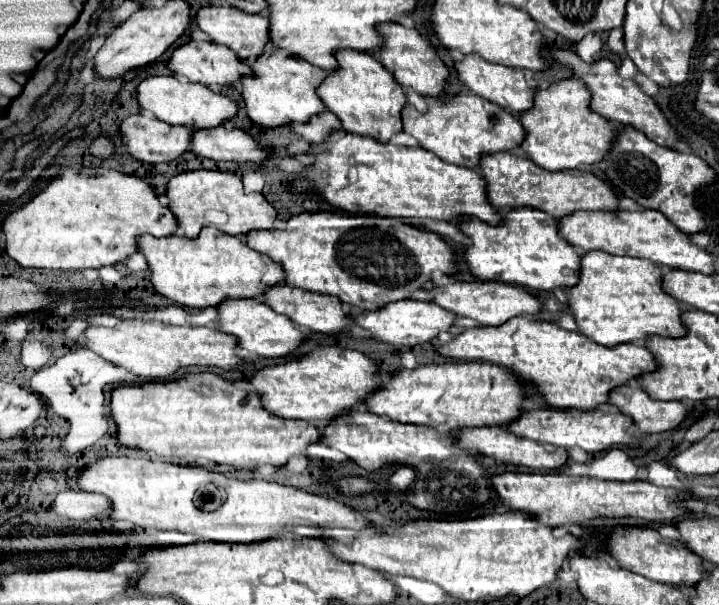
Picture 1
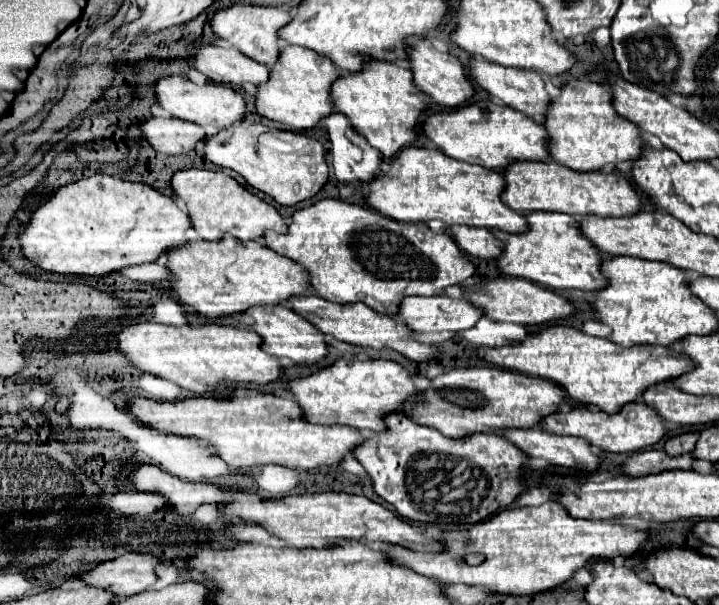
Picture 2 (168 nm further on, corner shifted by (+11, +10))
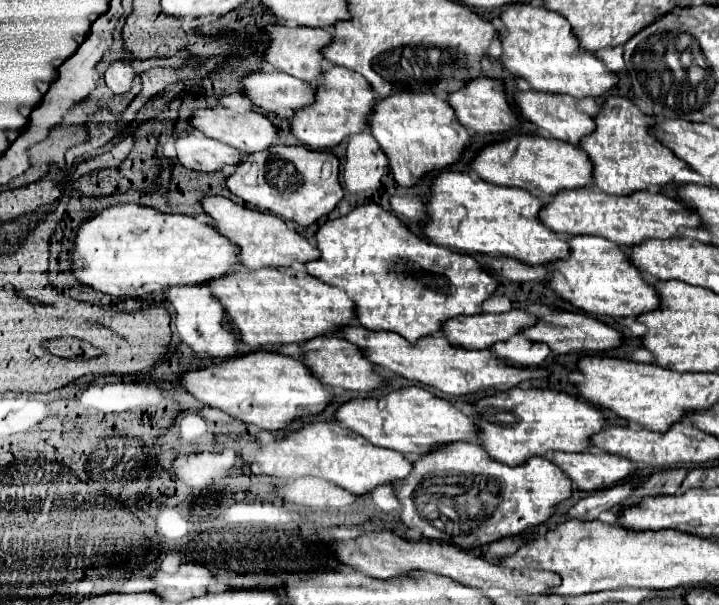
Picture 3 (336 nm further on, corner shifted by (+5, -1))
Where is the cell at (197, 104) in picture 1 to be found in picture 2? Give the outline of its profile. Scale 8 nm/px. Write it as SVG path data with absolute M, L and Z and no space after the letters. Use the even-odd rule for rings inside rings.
M167 77L163 81L159 81L155 85L155 97L157 103L169 111L173 117L197 123L205 129L211 131L221 131L231 127L237 121L243 121L245 117L245 99L239 93L239 89L231 89L227 85L215 85L215 83L207 83L207 85L197 85L189 79L181 79L181 77Z

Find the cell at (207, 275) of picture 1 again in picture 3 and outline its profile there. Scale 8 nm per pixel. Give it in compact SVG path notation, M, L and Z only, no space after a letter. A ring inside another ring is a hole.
M301 264L289 268L235 270L231 276L211 280L207 286L225 306L229 320L239 330L241 342L255 350L281 342L303 342L321 336L327 330L335 332L339 326L351 324L355 318L353 300L343 290L309 276Z

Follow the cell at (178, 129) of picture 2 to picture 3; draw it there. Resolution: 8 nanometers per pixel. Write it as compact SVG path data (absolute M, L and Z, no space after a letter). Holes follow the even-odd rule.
M187 134L175 140L177 146L177 160L197 172L217 172L225 164L239 164L243 154L219 140L201 136L201 134Z

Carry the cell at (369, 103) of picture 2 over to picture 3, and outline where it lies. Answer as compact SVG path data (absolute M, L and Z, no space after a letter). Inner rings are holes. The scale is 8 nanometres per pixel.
M393 92L377 100L367 128L389 158L393 178L401 186L413 186L423 174L457 162L469 144L469 132L457 122L453 108L431 92Z

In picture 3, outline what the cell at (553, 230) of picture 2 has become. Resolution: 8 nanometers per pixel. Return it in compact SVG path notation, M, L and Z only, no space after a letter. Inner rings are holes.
M571 236L567 244L567 258L545 264L549 270L545 286L575 308L597 316L637 316L659 304L657 292L639 276L639 270L627 260L627 254L617 244L599 236Z

